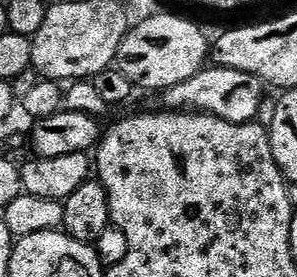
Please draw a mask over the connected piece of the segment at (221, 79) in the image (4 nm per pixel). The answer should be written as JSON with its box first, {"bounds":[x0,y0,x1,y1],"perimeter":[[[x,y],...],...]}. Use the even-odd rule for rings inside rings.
{"bounds":[163,65,266,125],"perimeter":[[[220,65],[205,67],[190,79],[178,83],[173,89],[163,90],[163,108],[168,111],[209,113],[218,119],[226,119],[226,123],[247,125],[259,118],[256,116],[264,105],[264,89],[266,90],[265,82],[246,71],[228,69]]]}

